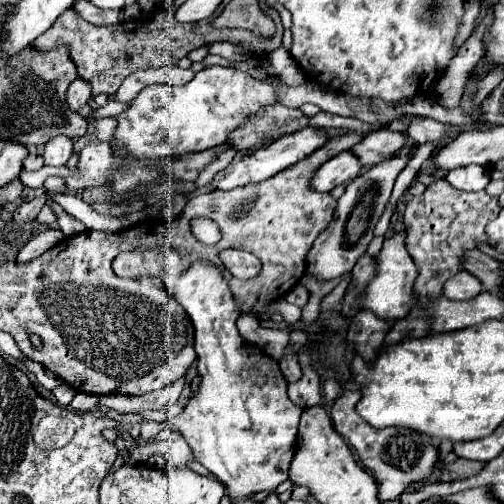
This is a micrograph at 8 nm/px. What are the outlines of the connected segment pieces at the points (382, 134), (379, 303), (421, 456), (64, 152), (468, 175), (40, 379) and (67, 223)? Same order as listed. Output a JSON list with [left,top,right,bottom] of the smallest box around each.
[[351,129,407,167],[361,231,417,321],[331,391,437,499],[43,135,73,165],[445,165,489,191],[21,359,63,391],[47,200,86,237]]

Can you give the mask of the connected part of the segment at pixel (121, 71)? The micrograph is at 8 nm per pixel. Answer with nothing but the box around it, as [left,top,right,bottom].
[33,7,263,95]

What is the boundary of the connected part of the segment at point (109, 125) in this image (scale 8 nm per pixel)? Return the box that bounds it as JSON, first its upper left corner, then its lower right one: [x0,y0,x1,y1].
[95,117,115,141]

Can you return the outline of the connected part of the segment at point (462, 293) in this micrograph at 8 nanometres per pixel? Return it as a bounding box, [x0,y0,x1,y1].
[443,271,483,301]

